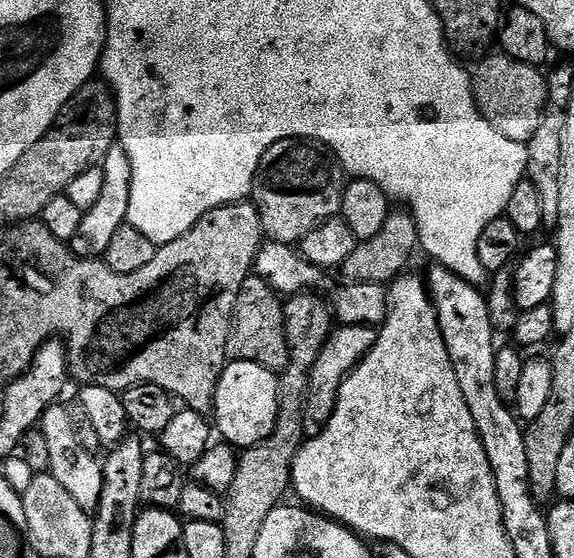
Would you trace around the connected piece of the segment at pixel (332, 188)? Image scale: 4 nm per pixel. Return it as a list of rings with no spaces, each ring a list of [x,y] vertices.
[[[312,140],[275,142],[253,179],[251,203],[257,207],[262,233],[274,244],[300,245],[311,230],[340,213],[346,185],[346,173],[328,148]]]

